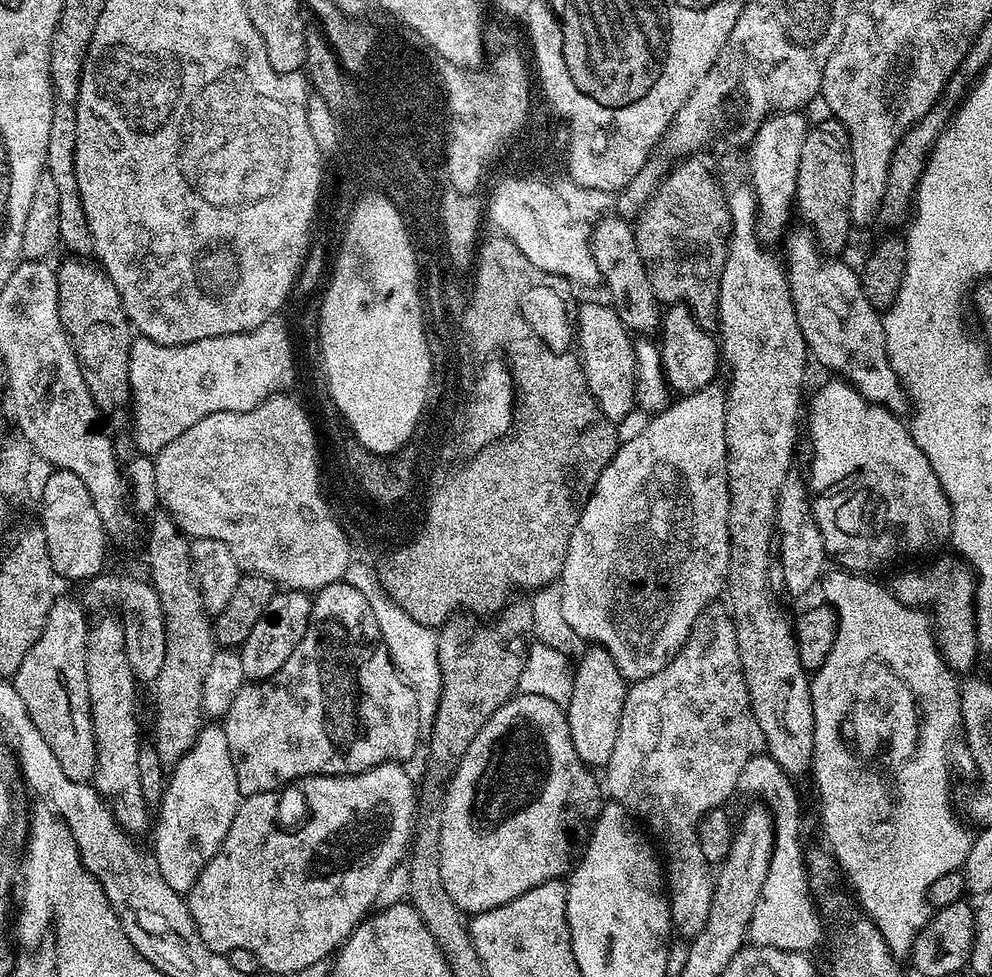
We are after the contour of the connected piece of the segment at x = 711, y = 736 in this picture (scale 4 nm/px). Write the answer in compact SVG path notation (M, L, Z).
M716 607L704 609L703 614L694 622L687 642L662 671L650 674L650 678L637 680L629 687L628 697L622 706L618 738L614 738L614 754L610 754L610 762L606 766L607 795L609 792L612 795L609 797L615 803L631 812L658 844L660 839L659 847L666 865L672 927L684 938L698 935L702 926L706 926L716 886L713 865L709 864L706 854L702 854L700 819L710 810L725 807L729 803L727 800L737 795L740 776L749 756L754 752L752 707L742 670L742 658L738 654L734 622L723 607Z

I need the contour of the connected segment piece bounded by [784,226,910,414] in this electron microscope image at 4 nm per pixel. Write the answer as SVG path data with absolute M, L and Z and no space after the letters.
M800 226L796 231L793 229L785 239L785 246L788 252L788 288L791 290L791 300L795 306L796 321L813 361L847 380L871 404L880 404L897 414L907 413L910 401L900 385L899 378L894 374L884 349L884 322L881 313L870 304L864 294L861 275L844 264L843 259L823 253L816 244L816 237L807 227Z

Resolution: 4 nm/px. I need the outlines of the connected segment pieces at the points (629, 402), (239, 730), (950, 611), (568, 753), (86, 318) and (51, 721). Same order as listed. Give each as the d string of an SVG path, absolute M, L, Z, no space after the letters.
M607 303L584 304L574 312L574 340L584 366L584 377L602 414L621 422L636 408L636 345L618 314Z
M343 582L326 586L312 596L310 622L306 626L302 642L294 646L294 654L290 654L282 670L275 672L268 680L245 683L244 687L238 690L234 702L230 702L230 710L222 717L222 727L226 734L226 746L230 746L230 758L234 762L234 774L238 778L241 797L275 792L283 789L283 784L296 779L299 781L306 776L351 776L354 772L365 772L379 764L408 762L408 759L415 754L416 747L419 744L421 747L422 744L422 733L418 722L418 698L412 687L400 677L400 673L392 665L384 639L378 630L378 618L374 618L370 602L359 590L354 590L354 586Z
M963 559L936 560L929 568L916 568L913 572L900 572L890 583L896 599L911 608L927 610L936 633L939 648L949 668L963 674L976 660L976 577L973 569Z
M519 694L507 700L478 730L474 742L460 759L460 765L448 782L448 790L444 794L442 808L442 842L440 843L440 861L442 862L442 882L446 882L446 894L454 898L461 912L475 914L494 910L506 902L514 902L522 894L534 890L534 886L542 886L542 882L561 879L577 863L582 849L587 845L588 837L592 835L592 825L600 814L602 799L602 784L596 781L597 773L582 762L578 750L574 750L574 742L570 738L567 711L561 705L550 702L550 698L542 698L538 694Z
M64 258L56 268L58 282L58 314L62 326L72 343L74 354L80 363L82 378L86 378L86 386L94 398L96 407L101 413L116 412L124 403L129 403L130 389L128 382L128 358L134 339L134 329L128 323L128 315L122 306L122 298L110 282L110 278L95 263L84 258Z
M64 594L57 595L54 606L50 606L50 614L46 618L46 626L38 642L34 642L30 654L22 658L22 666L18 666L14 677L18 694L22 694L22 702L26 702L26 710L30 710L30 718L34 718L34 726L38 726L38 734L42 734L42 738L46 738L46 746L54 750L54 758L58 758L66 778L74 778L74 782L83 784L89 783L96 775L96 743L86 686L89 627L90 619L88 620L87 614L84 613L83 606Z

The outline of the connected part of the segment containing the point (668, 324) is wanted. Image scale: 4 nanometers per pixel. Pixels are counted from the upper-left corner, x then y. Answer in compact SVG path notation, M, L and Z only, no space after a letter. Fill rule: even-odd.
M669 304L662 316L662 327L659 329L658 347L664 377L669 389L676 394L697 392L717 379L716 371L722 368L722 353L717 337L702 330L692 317L692 312L685 304Z

